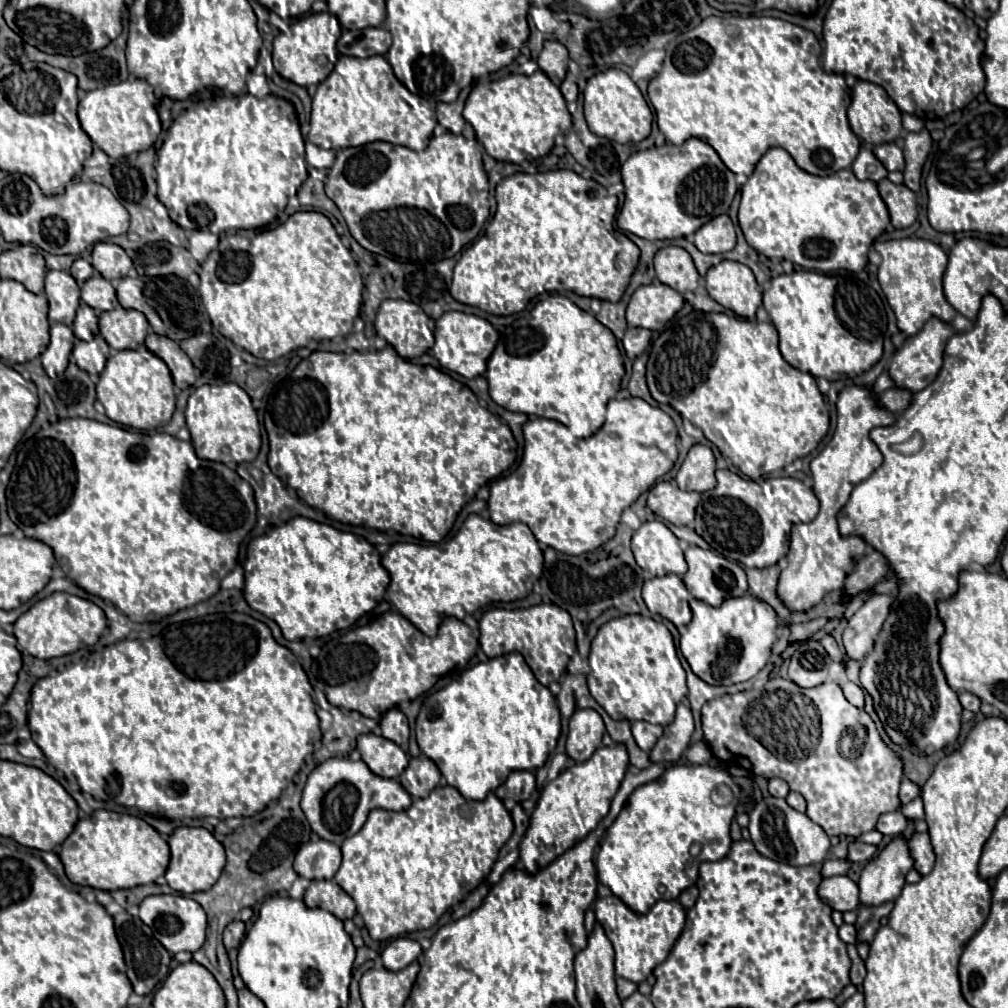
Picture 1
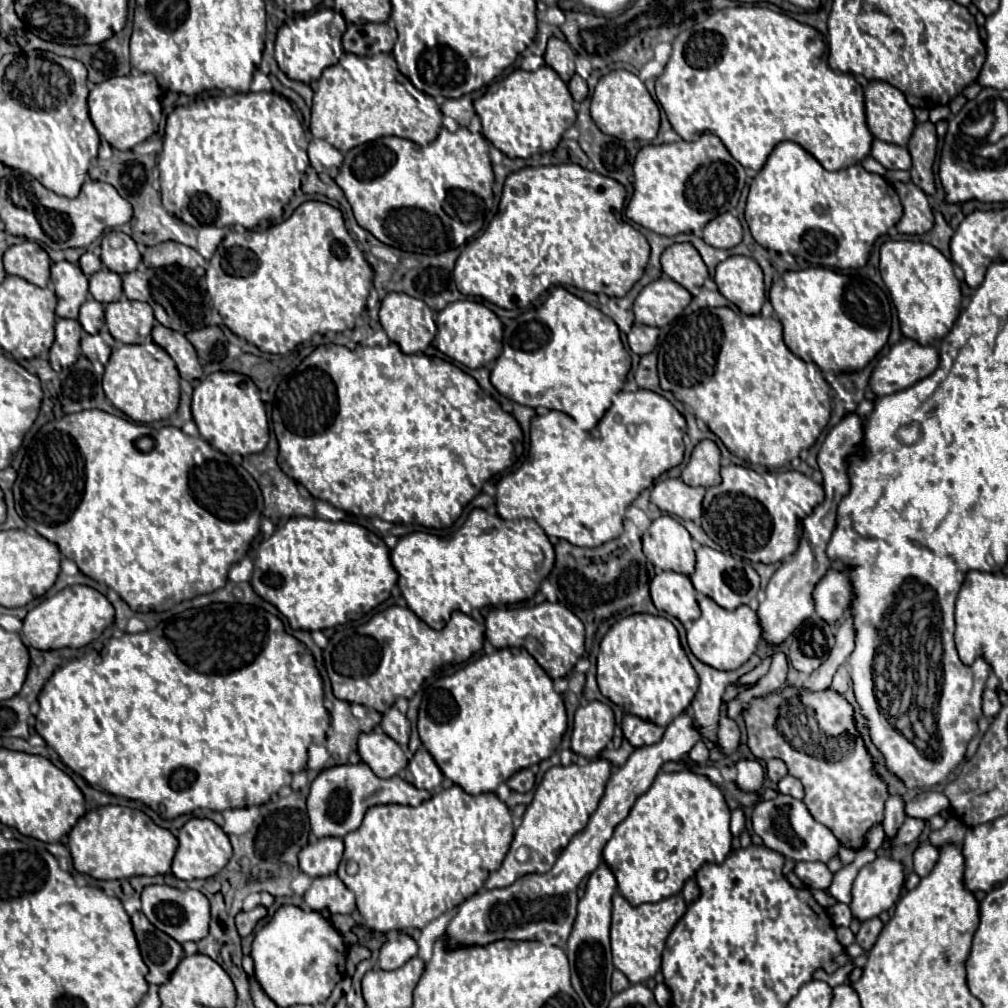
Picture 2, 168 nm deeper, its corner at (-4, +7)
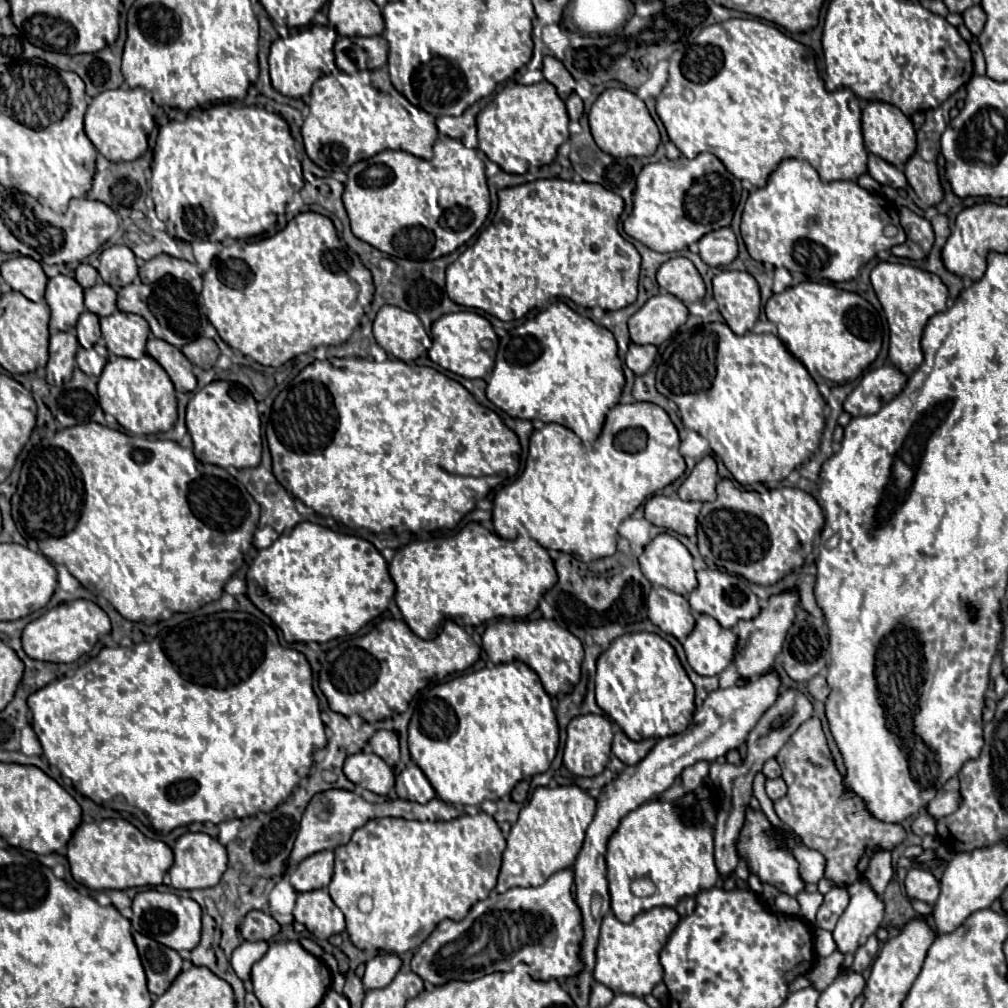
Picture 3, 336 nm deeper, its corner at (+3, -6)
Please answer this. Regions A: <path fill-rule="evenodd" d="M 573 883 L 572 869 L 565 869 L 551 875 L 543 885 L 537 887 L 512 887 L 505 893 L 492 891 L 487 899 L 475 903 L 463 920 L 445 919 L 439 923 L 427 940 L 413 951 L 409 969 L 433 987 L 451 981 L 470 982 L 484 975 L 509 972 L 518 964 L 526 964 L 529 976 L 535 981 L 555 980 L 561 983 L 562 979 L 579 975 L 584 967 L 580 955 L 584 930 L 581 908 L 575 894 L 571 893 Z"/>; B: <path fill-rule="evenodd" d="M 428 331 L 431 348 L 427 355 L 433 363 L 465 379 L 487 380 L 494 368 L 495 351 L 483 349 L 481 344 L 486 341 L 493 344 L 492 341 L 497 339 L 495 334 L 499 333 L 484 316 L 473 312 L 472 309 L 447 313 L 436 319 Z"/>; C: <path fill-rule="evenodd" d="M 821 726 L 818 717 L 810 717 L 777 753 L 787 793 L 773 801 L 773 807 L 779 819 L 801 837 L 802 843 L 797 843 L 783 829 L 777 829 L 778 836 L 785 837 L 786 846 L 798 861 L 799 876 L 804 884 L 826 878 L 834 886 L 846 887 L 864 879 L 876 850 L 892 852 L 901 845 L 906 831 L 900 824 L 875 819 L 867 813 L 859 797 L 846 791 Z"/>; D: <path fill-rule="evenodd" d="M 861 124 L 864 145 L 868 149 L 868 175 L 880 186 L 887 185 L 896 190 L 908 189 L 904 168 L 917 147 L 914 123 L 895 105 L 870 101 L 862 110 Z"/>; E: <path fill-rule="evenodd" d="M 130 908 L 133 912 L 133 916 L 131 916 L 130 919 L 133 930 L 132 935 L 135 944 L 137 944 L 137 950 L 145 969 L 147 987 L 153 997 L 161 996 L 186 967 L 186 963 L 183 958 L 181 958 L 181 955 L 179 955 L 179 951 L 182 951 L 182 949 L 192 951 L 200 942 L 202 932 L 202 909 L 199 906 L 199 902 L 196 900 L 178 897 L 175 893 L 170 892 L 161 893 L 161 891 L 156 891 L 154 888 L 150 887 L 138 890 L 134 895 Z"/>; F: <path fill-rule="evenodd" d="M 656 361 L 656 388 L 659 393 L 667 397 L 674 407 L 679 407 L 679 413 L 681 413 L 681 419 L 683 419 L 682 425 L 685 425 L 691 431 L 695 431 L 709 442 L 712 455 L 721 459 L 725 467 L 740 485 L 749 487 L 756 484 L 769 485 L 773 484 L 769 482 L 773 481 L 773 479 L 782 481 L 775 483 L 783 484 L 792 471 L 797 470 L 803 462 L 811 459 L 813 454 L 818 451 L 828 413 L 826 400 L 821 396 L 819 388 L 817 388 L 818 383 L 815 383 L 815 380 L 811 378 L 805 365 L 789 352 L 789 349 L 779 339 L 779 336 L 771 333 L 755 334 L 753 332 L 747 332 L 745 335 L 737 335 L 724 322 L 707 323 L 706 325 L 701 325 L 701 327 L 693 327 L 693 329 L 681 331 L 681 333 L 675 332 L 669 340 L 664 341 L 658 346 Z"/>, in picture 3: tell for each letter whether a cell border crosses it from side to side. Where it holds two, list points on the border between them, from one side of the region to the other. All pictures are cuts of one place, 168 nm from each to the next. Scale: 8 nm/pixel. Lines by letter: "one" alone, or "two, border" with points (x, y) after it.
A: one
B: one
C: two, border (801, 844), (816, 850), (823, 857), (824, 877)
D: two, border (868, 154), (876, 154), (903, 170)
E: two, border (133, 931), (150, 936), (178, 952)
F: one

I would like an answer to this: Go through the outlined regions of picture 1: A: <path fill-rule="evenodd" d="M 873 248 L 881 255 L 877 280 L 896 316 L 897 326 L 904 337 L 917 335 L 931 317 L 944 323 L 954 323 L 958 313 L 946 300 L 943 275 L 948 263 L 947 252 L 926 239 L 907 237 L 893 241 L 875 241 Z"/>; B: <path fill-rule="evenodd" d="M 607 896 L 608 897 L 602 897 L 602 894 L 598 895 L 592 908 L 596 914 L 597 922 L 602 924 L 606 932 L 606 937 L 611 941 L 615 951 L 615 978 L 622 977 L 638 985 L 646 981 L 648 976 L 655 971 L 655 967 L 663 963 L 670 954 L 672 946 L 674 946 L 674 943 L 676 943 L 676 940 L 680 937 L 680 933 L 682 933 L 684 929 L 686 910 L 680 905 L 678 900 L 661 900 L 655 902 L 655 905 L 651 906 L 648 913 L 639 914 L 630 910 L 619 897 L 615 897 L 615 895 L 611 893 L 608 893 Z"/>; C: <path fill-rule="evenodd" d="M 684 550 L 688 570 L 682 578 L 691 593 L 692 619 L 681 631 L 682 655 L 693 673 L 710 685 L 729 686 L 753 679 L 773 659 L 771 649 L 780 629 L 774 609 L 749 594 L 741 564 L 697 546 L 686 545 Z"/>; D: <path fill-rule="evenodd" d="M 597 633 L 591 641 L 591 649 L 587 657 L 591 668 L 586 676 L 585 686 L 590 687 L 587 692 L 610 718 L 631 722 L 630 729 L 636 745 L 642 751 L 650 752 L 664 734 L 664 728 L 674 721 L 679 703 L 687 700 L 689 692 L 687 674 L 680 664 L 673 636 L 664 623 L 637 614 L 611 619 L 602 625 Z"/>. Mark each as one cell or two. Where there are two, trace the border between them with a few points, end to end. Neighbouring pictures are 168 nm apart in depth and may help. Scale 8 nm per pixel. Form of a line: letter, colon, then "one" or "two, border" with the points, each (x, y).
A: one
B: one
C: two, border (748, 594), (727, 597), (717, 606), (712, 606), (695, 597), (691, 598)
D: two, border (631, 722), (638, 719), (647, 720), (652, 723), (661, 724), (664, 727)

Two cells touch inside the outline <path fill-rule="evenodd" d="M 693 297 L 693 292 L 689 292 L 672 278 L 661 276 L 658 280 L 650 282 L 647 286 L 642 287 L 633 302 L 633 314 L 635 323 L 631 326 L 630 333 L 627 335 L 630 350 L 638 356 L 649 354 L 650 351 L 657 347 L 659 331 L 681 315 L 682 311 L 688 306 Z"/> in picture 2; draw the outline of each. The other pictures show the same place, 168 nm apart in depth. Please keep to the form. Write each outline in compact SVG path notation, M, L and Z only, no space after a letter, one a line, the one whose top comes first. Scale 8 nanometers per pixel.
M661 276L642 287L633 302L635 324L655 326L661 330L681 315L693 297L672 278Z
M633 323L627 335L630 350L640 357L649 354L657 347L659 331L659 328L655 326Z

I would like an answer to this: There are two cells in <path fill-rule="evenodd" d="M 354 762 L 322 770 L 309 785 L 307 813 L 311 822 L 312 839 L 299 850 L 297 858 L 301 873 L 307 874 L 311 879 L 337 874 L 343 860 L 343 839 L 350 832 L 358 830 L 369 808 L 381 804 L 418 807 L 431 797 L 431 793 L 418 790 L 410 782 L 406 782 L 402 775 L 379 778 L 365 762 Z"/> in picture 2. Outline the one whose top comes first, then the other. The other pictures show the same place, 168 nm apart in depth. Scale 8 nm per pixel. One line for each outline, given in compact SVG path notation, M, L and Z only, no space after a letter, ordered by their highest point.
M361 760L348 764L332 766L319 772L309 785L307 793L307 813L311 822L312 838L343 838L362 824L366 812L372 806L381 804L400 804L418 807L431 797L426 790L418 790L402 775L379 778L370 766Z
M312 838L298 852L300 871L311 879L337 874L343 853L343 838Z

